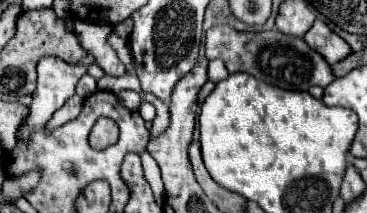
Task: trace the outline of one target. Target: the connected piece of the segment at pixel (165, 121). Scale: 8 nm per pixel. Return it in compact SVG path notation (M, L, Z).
M143 93L143 99L149 101L149 103L153 103L155 109L157 109L157 115L155 115L153 127L151 127L151 135L163 133L167 129L167 125L169 125L169 107L167 107L167 103L163 103L161 99L157 99L153 93Z

